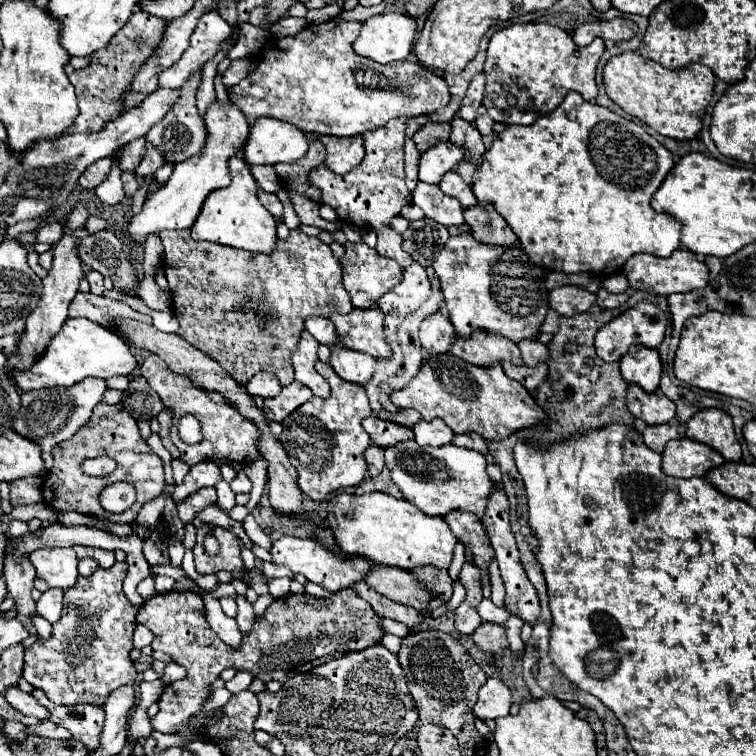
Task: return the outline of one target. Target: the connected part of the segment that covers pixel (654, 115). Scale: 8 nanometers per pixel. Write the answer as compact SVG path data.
M622 52L606 62L604 88L624 112L646 122L658 134L674 140L692 140L702 128L702 116L712 98L714 72L704 64L688 64L678 70L668 70L638 52Z

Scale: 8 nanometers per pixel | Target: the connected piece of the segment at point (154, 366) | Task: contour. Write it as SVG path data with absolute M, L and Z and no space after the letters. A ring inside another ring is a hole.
M154 354L146 356L140 372L150 382L150 386L158 392L158 396L164 402L164 406L174 414L172 430L170 430L170 440L180 450L180 460L182 462L186 462L188 466L196 466L198 462L222 456L222 458L228 458L230 462L248 464L248 462L254 462L254 460L262 458L262 452L258 452L260 432L256 430L256 424L252 420L240 416L240 412L236 408L232 408L232 404L228 404L228 400L224 400L224 396L220 396L218 392L208 392L208 390L204 390L200 386L194 386L188 376L174 374L164 364L164 360L160 360ZM186 414L192 414L200 422L202 440L198 444L186 444L178 436L178 420L182 416L186 416Z

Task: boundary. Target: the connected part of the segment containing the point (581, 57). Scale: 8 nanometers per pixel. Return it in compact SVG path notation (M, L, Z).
M512 24L498 30L488 44L484 74L486 94L484 106L494 122L528 126L540 116L552 112L570 90L576 90L584 100L598 96L596 66L604 52L604 40L596 38L590 46L576 46L572 38L558 26L550 24Z

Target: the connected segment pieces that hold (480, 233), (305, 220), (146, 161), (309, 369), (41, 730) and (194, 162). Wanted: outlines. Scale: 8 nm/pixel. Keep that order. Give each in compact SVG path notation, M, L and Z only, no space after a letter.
M476 204L472 208L466 208L464 220L466 220L466 224L470 224L472 236L484 244L510 246L518 240L516 234L512 232L512 228L496 212L496 208L492 204L488 204L488 206Z
M294 188L288 190L288 196L290 196L290 202L300 218L302 224L308 224L308 226L318 226L318 228L324 228L324 230L338 230L340 224L334 224L334 222L326 222L320 218L318 214L318 208L320 204L316 204L314 200L310 200L308 196L304 194L298 194Z
M146 144L146 156L142 158L142 162L140 162L138 168L134 170L134 174L140 176L140 178L152 176L152 174L156 174L156 170L158 170L162 164L164 164L162 154L160 154L152 144Z
M304 330L302 336L300 336L300 342L298 342L298 348L292 354L292 366L294 366L294 374L296 374L298 382L302 382L304 386L308 386L314 392L314 396L326 398L330 394L330 386L314 370L314 364L318 360L316 346L318 346L318 342L314 340L314 336Z
M44 720L44 724L34 726L34 728L28 728L26 732L28 732L28 734L38 734L38 736L60 738L60 740L68 740L68 738L72 738L72 734L70 734L66 728L62 728L62 726L54 724L54 722L50 722L50 720Z
M218 102L208 108L204 122L206 122L206 132L208 132L208 142L204 144L202 152L198 156L192 156L184 162L174 164L174 172L168 178L168 182L158 192L150 194L144 202L142 212L130 220L128 232L136 244L144 246L146 238L154 232L190 228L196 222L196 216L198 216L206 196L212 190L224 188L230 184L228 158L232 158L240 150L244 140L248 140L250 128L244 120L244 114L236 106L232 106L232 104L220 106Z

